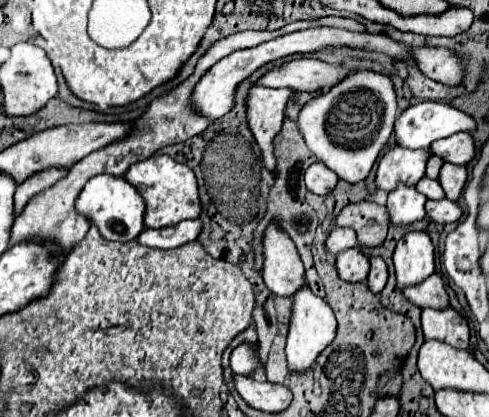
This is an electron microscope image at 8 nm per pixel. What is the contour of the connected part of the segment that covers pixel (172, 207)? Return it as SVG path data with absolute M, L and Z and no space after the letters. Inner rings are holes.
M150 156L146 160L132 164L124 174L124 178L138 188L138 192L146 202L146 214L144 214L146 228L164 228L200 216L196 176L186 164L180 164L170 156Z

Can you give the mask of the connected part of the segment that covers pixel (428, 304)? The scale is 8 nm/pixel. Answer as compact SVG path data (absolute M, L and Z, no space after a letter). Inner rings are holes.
M432 274L432 278L428 278L428 282L420 286L410 286L408 290L404 290L404 296L418 308L444 310L450 306L448 292L444 290L444 282L438 274Z

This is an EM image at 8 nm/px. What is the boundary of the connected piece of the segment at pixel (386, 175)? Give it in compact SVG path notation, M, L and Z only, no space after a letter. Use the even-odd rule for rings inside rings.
M394 146L378 162L376 188L392 192L398 184L416 186L416 182L424 178L428 156L430 150L404 150L400 146Z

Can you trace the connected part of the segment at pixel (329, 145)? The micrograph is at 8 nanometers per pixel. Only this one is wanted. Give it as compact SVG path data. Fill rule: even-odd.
M352 70L328 90L316 92L298 114L298 130L318 162L326 164L338 178L354 184L364 180L380 150L388 144L398 112L394 82L388 74L374 70Z

